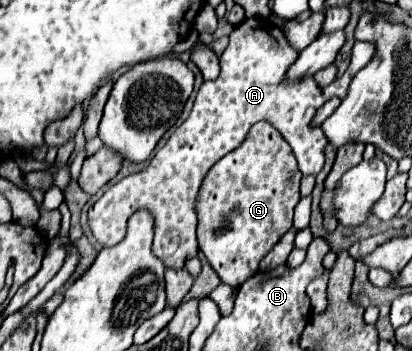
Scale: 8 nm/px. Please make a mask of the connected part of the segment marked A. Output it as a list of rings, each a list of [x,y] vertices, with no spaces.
[[[246,18],[232,28],[230,44],[220,56],[220,74],[216,80],[208,80],[200,86],[188,120],[182,122],[166,146],[156,152],[148,168],[110,186],[90,208],[88,224],[94,238],[102,246],[118,244],[124,236],[124,224],[128,218],[136,210],[146,208],[154,216],[154,256],[160,258],[166,268],[182,270],[186,260],[198,256],[196,200],[208,170],[222,156],[242,144],[252,124],[266,120],[288,140],[302,174],[318,174],[324,166],[324,148],[328,140],[320,128],[310,128],[310,120],[328,98],[344,98],[348,94],[348,84],[356,72],[372,60],[372,56],[374,44],[356,42],[348,69],[328,88],[320,88],[314,78],[286,82],[286,68],[298,58],[298,52],[286,42],[282,28],[274,22],[264,18]]]

